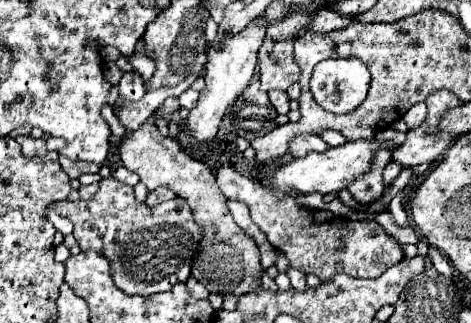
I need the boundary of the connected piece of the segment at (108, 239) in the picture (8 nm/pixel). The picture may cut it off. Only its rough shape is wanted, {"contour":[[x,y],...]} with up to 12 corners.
{"contour":[[100,180],[54,208],[126,294],[190,278],[204,240],[186,200],[150,208]]}

